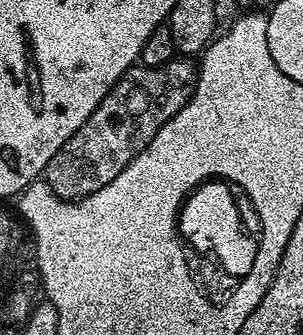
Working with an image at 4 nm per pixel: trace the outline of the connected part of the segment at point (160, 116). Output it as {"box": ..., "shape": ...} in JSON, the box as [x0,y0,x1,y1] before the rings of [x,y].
{"box":[45,59,197,201],"shape":[[[176,59],[164,65],[139,63],[128,69],[109,95],[101,99],[97,111],[93,111],[61,151],[49,159],[45,170],[46,188],[62,201],[79,201],[113,183],[113,179],[117,179],[117,175],[121,175],[121,171],[125,171],[131,160],[151,142],[153,135],[157,135],[157,131],[189,103],[196,76],[197,65],[191,59]]]}

